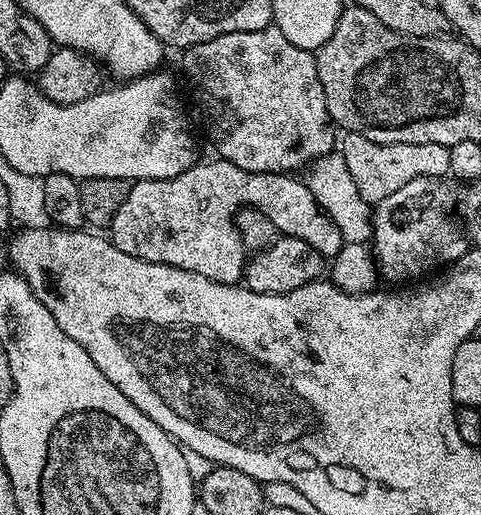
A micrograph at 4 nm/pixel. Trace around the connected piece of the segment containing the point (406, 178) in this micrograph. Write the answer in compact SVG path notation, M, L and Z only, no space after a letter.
M350 133L344 134L341 139L341 153L345 157L345 165L349 165L349 177L353 177L361 197L365 197L365 201L372 205L397 193L397 189L405 189L405 185L414 179L443 179L450 176L450 152L451 148L445 145L378 143L369 141L369 137Z

